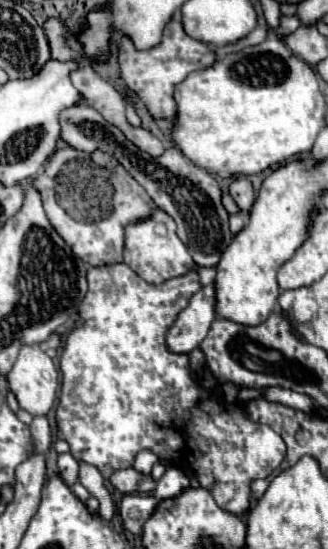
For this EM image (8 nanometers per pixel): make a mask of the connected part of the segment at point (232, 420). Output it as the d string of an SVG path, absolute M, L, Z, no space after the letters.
M124 263L88 269L88 293L80 305L82 323L68 335L60 359L62 391L56 409L58 437L70 443L70 453L76 461L98 467L106 479L116 469L132 467L138 451L150 449L164 459L166 465L178 465L196 477L224 511L238 515L250 507L252 479L268 477L282 463L286 445L268 425L252 423L242 405L230 405L218 397L210 399L198 379L188 371L188 355L176 355L166 349L164 335L168 327L198 289L196 271L162 285L150 285Z

